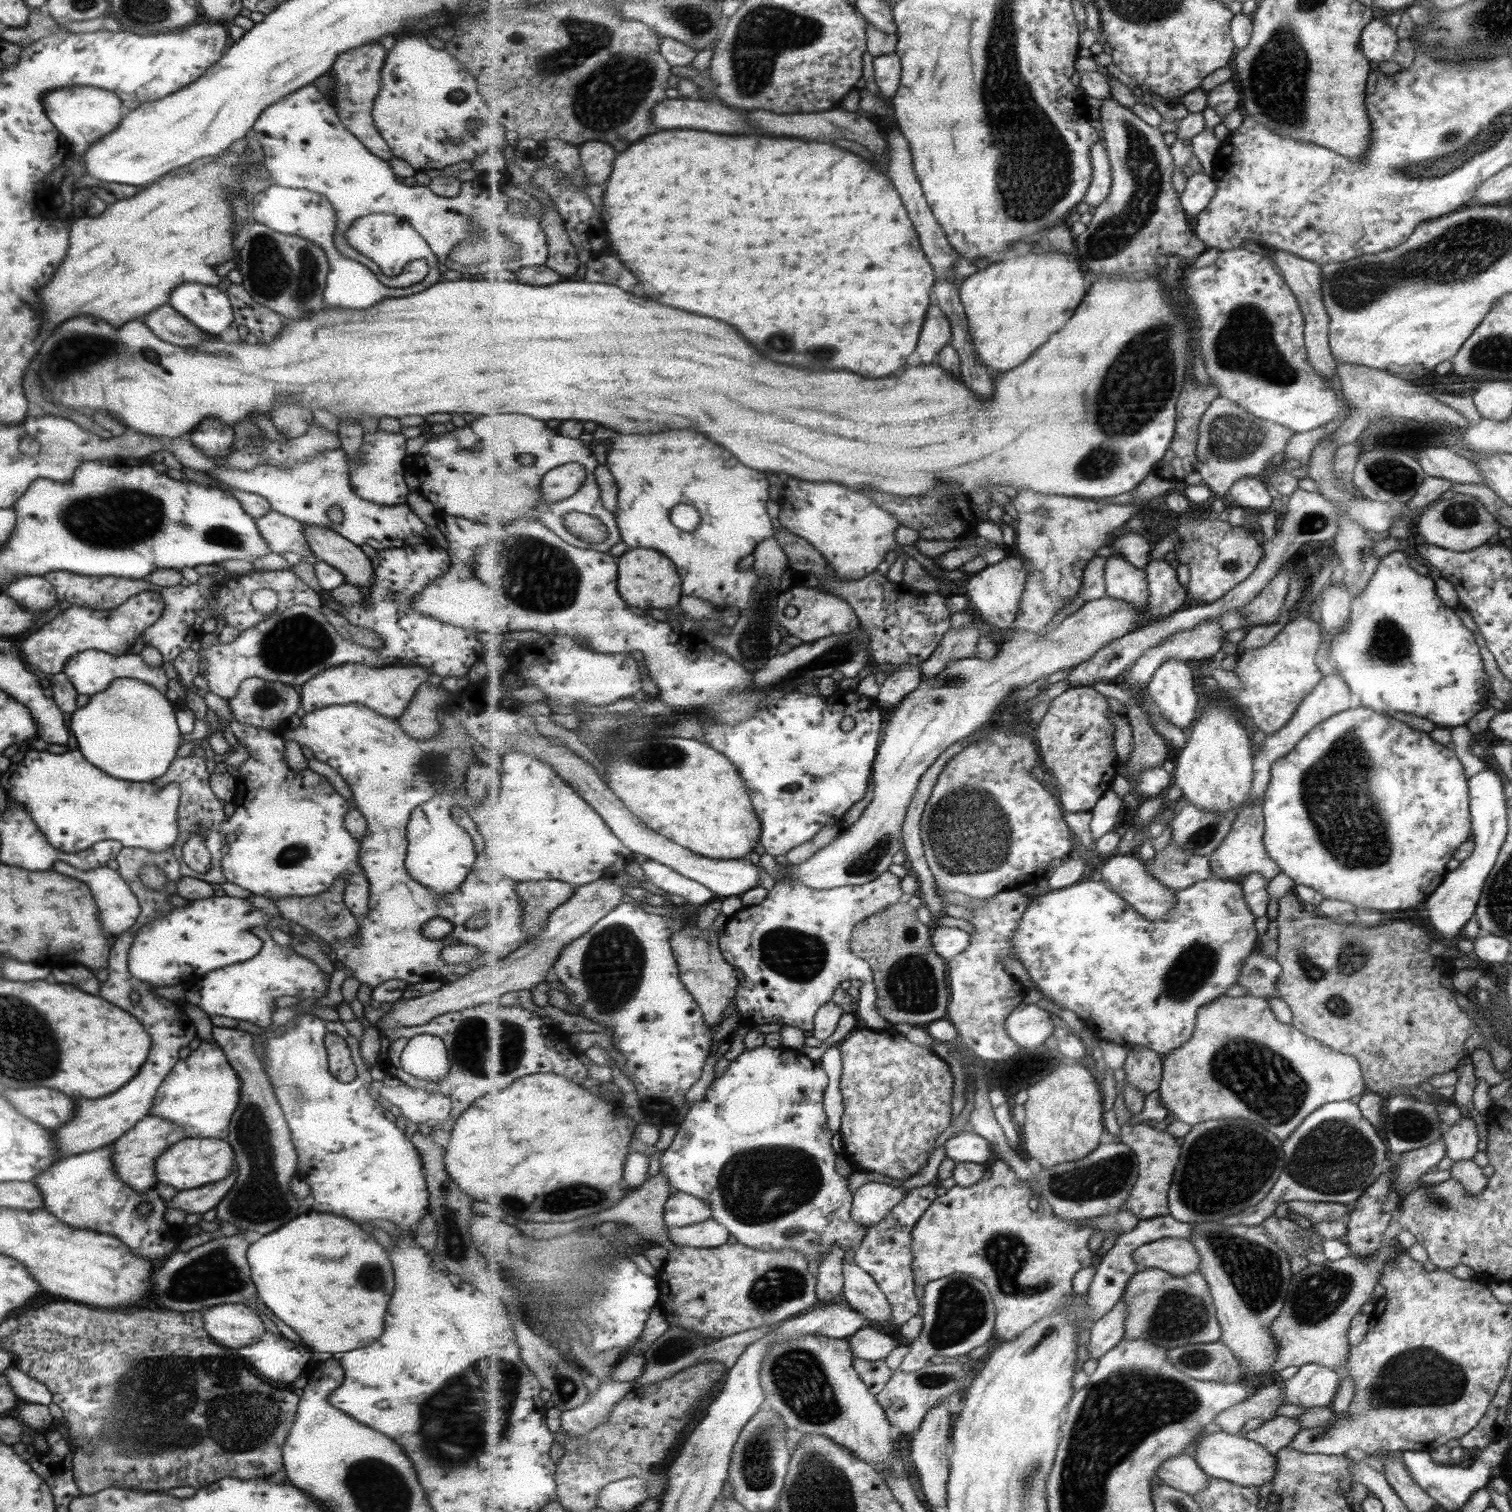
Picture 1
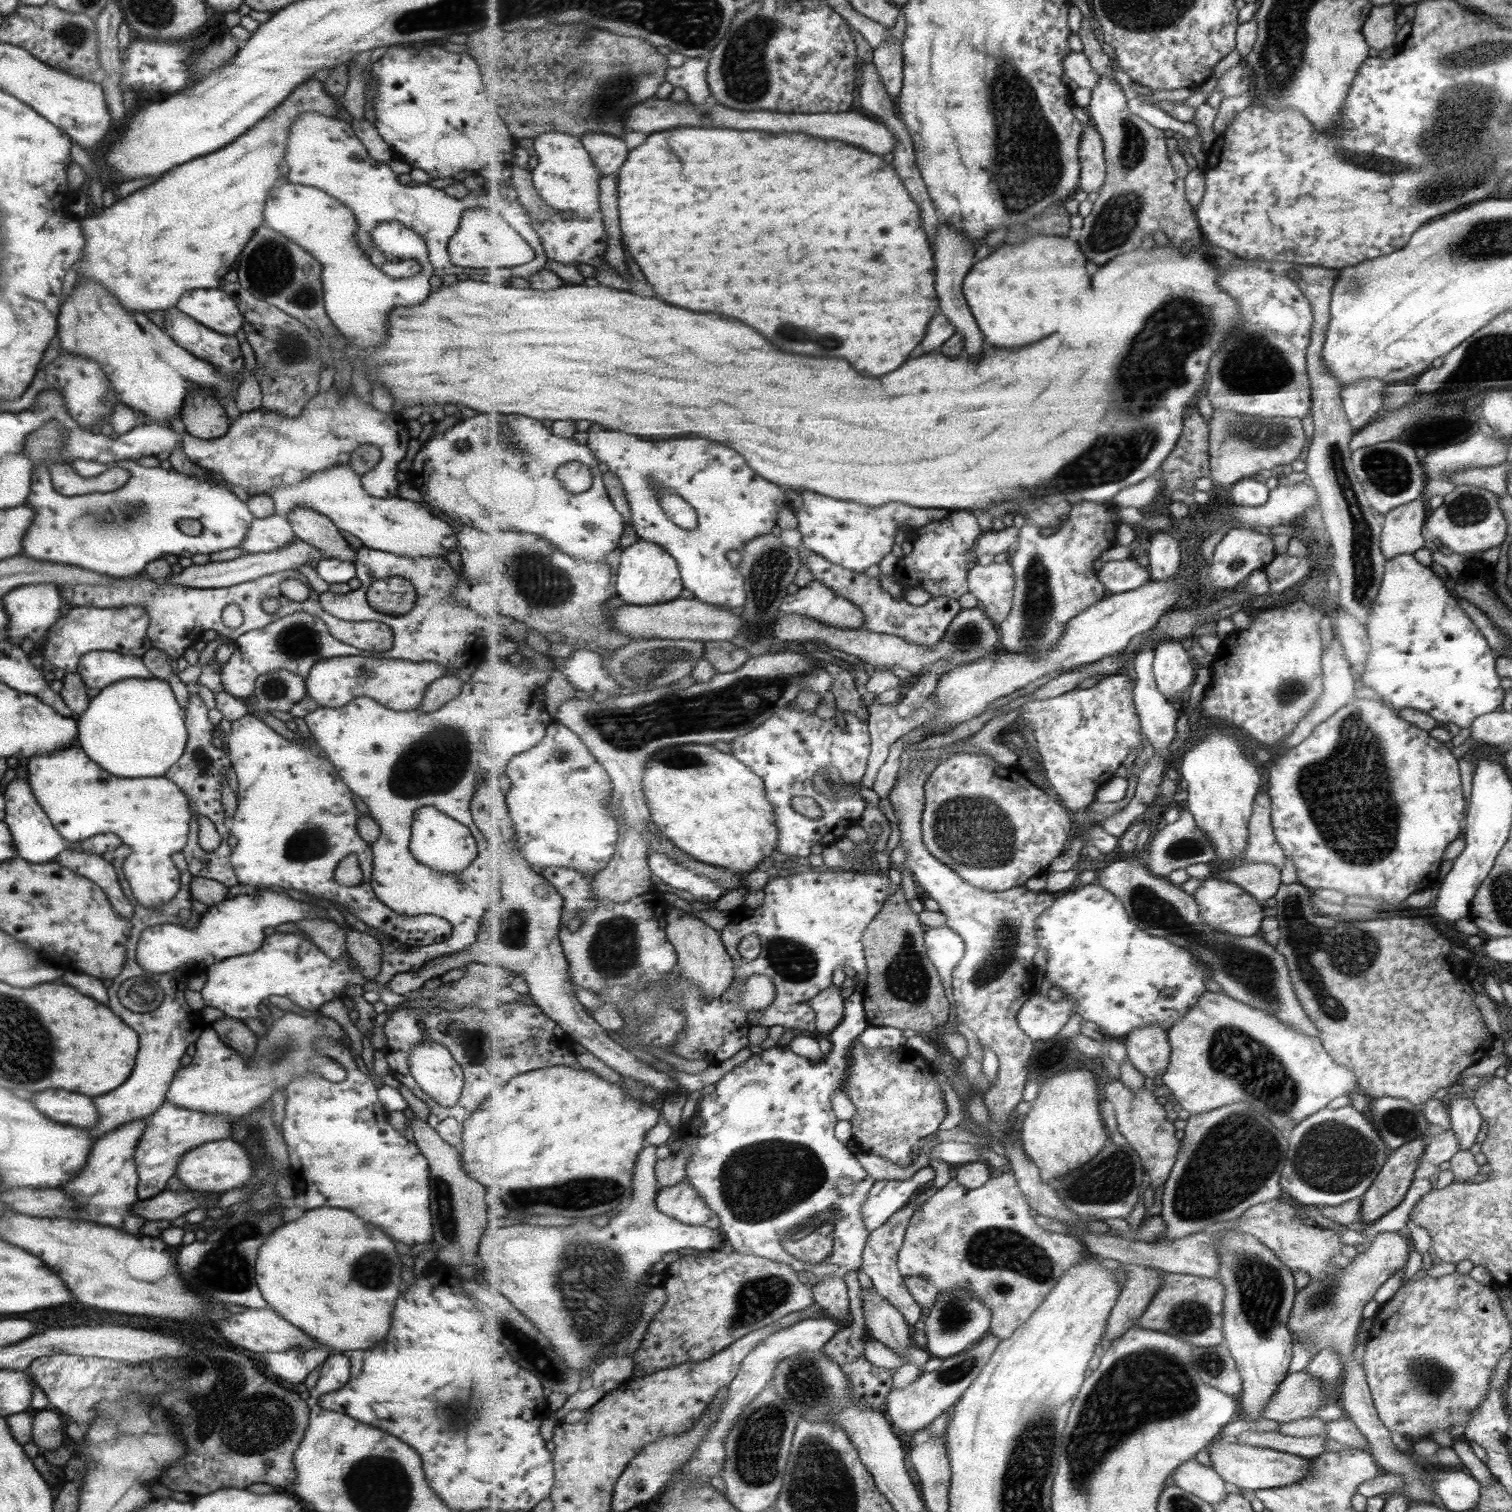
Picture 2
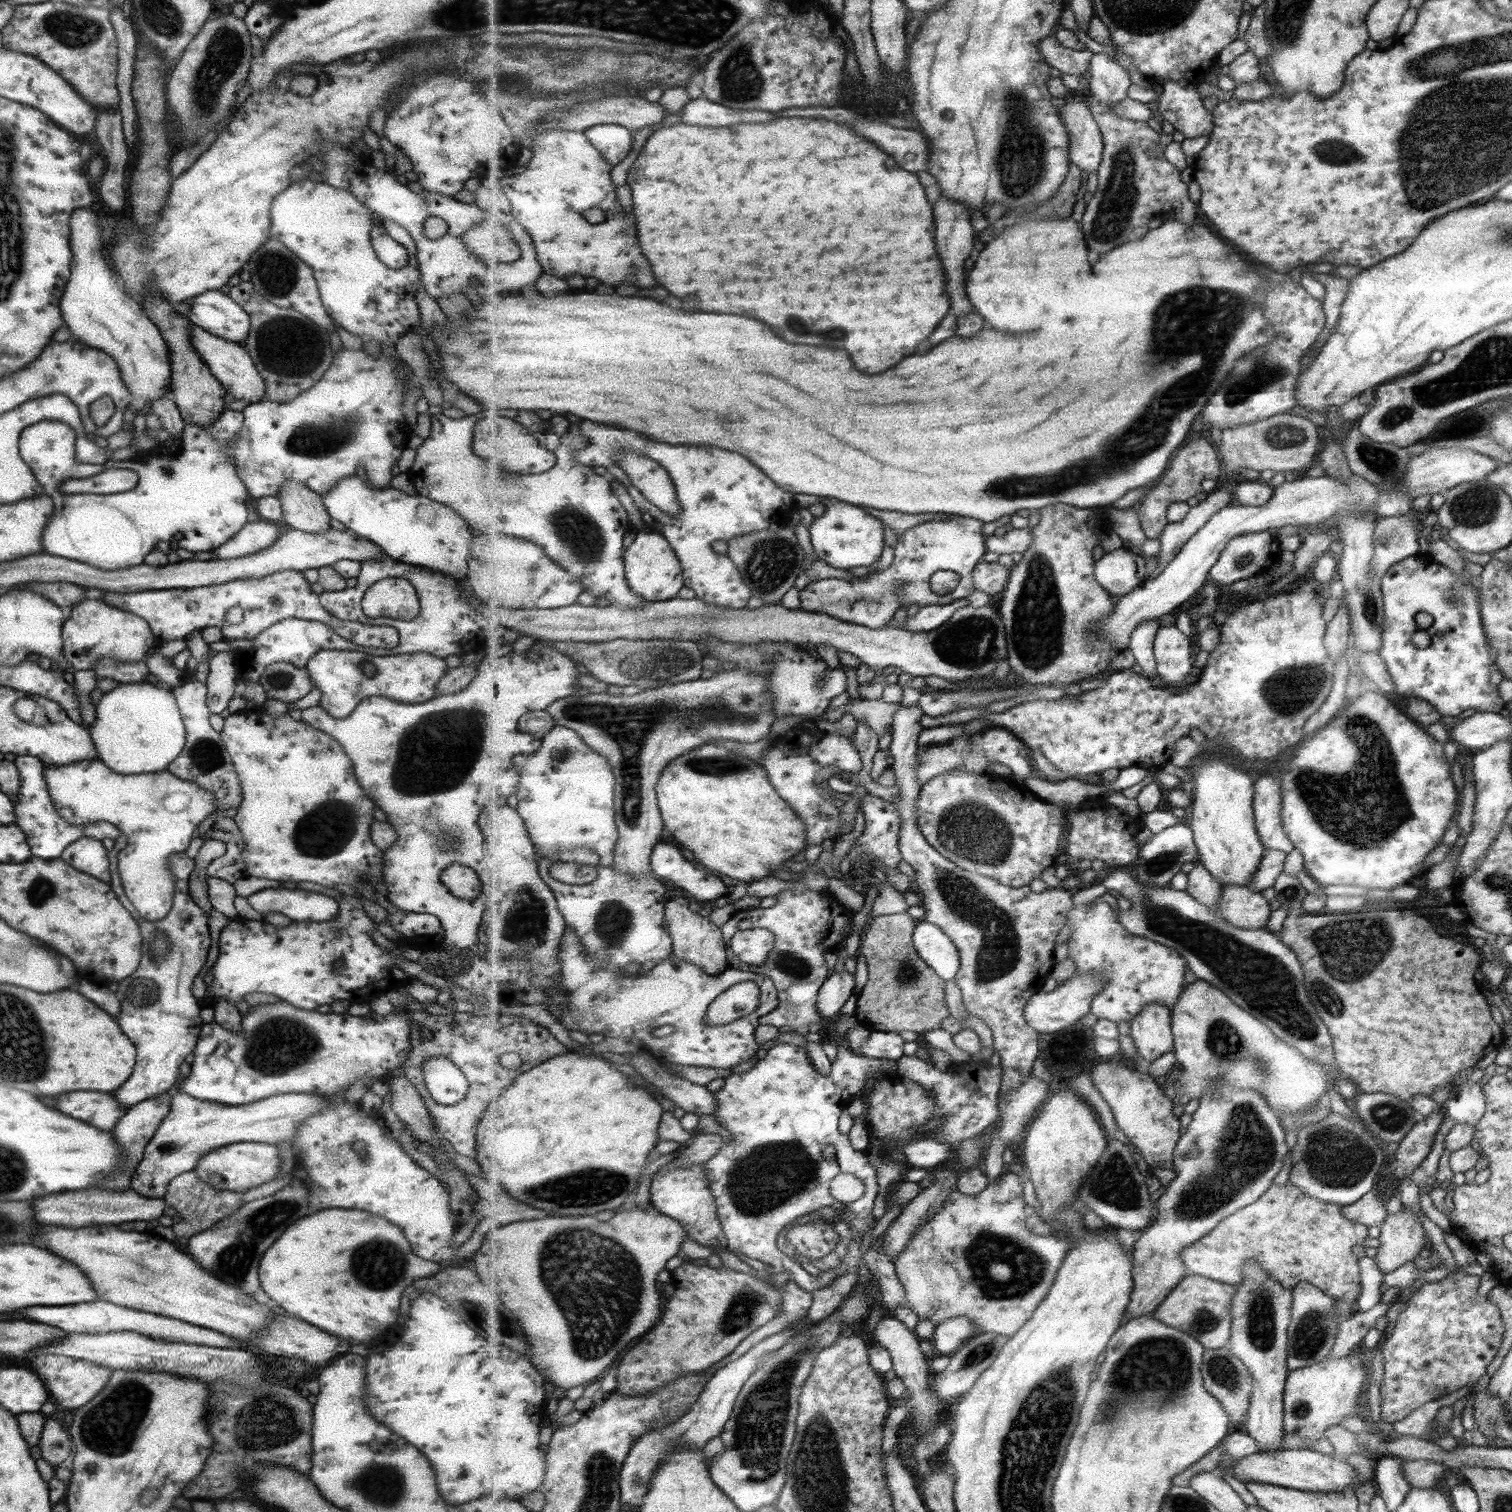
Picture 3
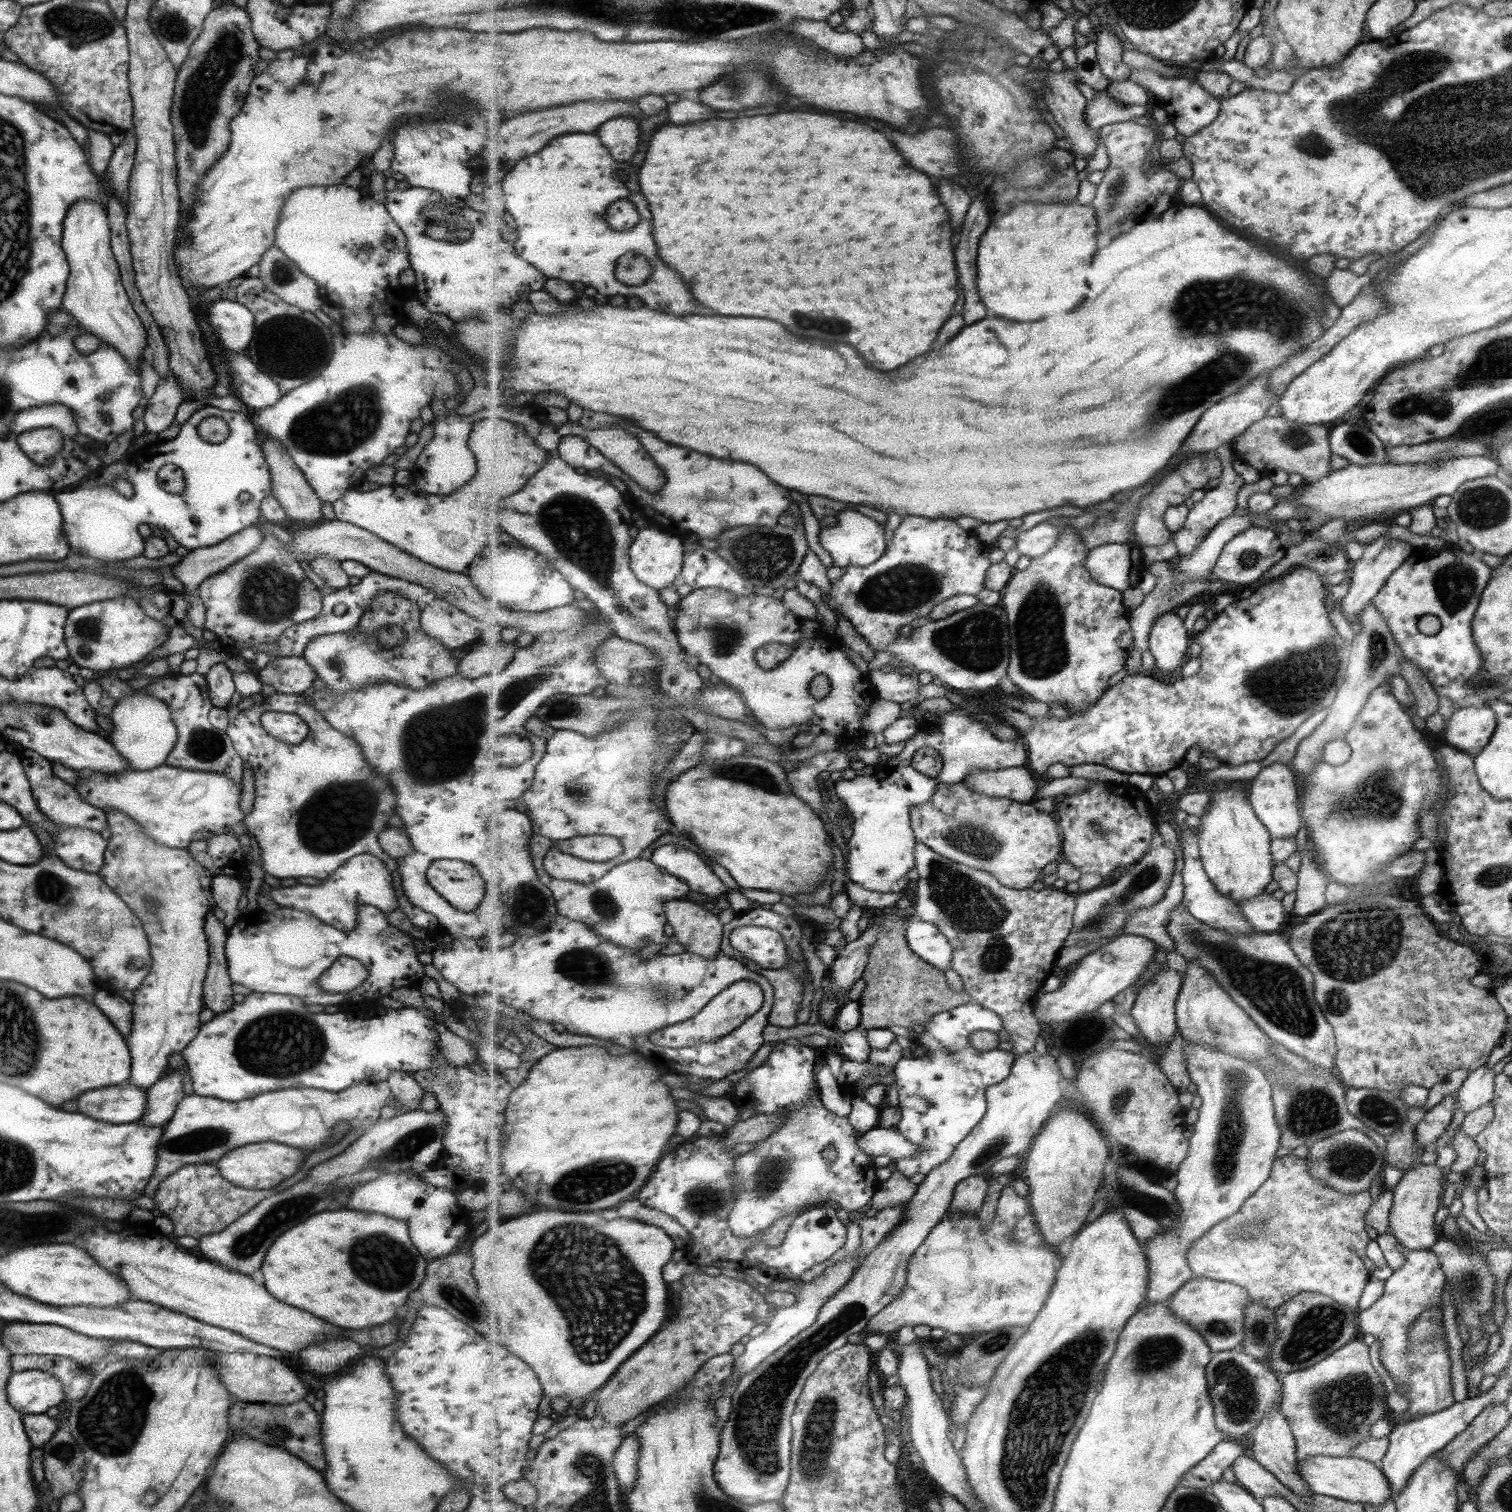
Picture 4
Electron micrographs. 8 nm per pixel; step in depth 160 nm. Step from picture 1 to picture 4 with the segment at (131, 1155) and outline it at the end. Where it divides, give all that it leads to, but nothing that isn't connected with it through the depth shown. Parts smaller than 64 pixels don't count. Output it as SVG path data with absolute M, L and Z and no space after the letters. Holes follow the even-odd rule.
M386 1080L358 1082L339 1092L305 1087L275 1090L238 1102L225 1102L195 1094L183 1096L175 1114L163 1126L156 1167L150 1177L151 1184L145 1186L142 1194L152 1198L159 1182L181 1166L215 1164L223 1154L253 1142L276 1142L307 1152L320 1149L329 1140L335 1124L345 1123L349 1130L365 1131L379 1120L379 1111L383 1106L391 1107L396 1114L401 1113Z

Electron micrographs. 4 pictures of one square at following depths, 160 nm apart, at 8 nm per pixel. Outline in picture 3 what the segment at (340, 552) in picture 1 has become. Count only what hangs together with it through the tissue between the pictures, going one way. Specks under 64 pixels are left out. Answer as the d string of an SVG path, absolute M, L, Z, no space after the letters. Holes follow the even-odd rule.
M283 481L276 490L275 496L280 502L282 518L295 530L308 533L320 533L329 527L329 518L320 494L309 490L303 483Z

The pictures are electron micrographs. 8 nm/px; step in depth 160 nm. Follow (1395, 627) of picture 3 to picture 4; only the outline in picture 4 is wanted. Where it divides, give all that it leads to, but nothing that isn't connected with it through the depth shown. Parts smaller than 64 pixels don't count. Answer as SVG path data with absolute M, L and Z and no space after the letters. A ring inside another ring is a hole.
M1444 543L1437 553L1417 552L1409 555L1393 572L1390 572L1387 580L1370 600L1386 623L1401 658L1415 664L1425 674L1425 678L1435 694L1446 696L1455 702L1475 694L1471 678L1475 676L1483 662L1481 662L1477 647L1473 645L1471 619L1475 614L1481 592L1489 580L1490 572L1491 568L1479 559L1477 553L1465 553ZM1427 614L1435 616L1441 623L1439 632L1435 632L1433 636L1425 636L1417 630L1418 619Z

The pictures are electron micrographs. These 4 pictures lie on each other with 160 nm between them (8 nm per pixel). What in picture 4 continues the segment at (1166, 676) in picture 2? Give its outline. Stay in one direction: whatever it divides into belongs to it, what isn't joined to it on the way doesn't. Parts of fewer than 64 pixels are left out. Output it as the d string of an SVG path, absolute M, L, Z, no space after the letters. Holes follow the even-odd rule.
M1175 611L1163 614L1152 627L1150 638L1149 652L1155 659L1155 667L1169 672L1183 667L1188 661L1192 635Z

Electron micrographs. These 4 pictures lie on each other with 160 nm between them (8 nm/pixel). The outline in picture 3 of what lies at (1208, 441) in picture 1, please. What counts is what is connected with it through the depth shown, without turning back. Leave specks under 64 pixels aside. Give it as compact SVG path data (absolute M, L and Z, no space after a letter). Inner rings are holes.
M1280 413L1262 421L1249 424L1238 424L1235 428L1222 429L1222 444L1219 444L1219 453L1225 464L1226 472L1239 472L1241 468L1275 472L1305 471L1315 460L1315 454L1319 454L1319 436L1307 418L1291 416Z

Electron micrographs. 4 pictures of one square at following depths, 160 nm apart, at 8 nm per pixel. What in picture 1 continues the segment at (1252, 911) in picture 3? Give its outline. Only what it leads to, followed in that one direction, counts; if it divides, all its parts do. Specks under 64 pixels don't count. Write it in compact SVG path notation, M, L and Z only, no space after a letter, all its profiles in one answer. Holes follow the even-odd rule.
M1100 878L1065 888L1053 888L1044 895L1035 896L1031 900L1030 908L1026 910L1022 920L1019 921L1019 928L1014 934L1016 960L1021 960L1029 971L1031 980L1036 984L1035 989L1038 989L1045 998L1052 1000L1060 1008L1072 1010L1076 1013L1099 1040L1115 1043L1126 1048L1133 1045L1151 1047L1164 1060L1166 1054L1179 1049L1193 1036L1198 1021L1198 1010L1216 998L1223 996L1233 984L1238 984L1243 965L1247 957L1253 951L1259 949L1260 940L1260 934L1256 927L1257 918L1248 907L1241 884L1228 879L1211 878L1196 882L1185 890L1177 891L1177 894L1177 905L1170 910L1166 920L1153 922L1139 914L1119 896L1120 894L1107 888Z

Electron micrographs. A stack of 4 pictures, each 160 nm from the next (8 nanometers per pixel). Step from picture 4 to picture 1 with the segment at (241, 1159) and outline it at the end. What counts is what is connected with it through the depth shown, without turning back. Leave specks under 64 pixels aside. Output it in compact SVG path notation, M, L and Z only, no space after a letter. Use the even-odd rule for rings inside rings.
M185 1137L172 1144L155 1161L156 1182L172 1186L175 1191L199 1188L218 1180L223 1180L232 1172L234 1154L224 1139Z

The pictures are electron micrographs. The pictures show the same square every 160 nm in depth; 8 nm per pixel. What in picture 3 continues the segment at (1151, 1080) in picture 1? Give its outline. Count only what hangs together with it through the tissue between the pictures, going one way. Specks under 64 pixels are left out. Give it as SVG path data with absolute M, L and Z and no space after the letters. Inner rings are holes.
M1163 1003L1147 1005L1131 1022L1129 1034L1137 1045L1139 1054L1152 1063L1174 1050L1172 1010Z

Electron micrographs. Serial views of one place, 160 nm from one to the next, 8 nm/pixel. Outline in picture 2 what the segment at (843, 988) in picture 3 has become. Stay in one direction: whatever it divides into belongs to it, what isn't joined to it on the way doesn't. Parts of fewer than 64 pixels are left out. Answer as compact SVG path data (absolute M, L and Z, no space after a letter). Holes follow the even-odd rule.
M835 985L822 990L813 1001L811 1006L816 1012L816 1024L819 1025L819 1032L833 1032L845 1016L844 1010L846 1001L841 996L841 987Z

